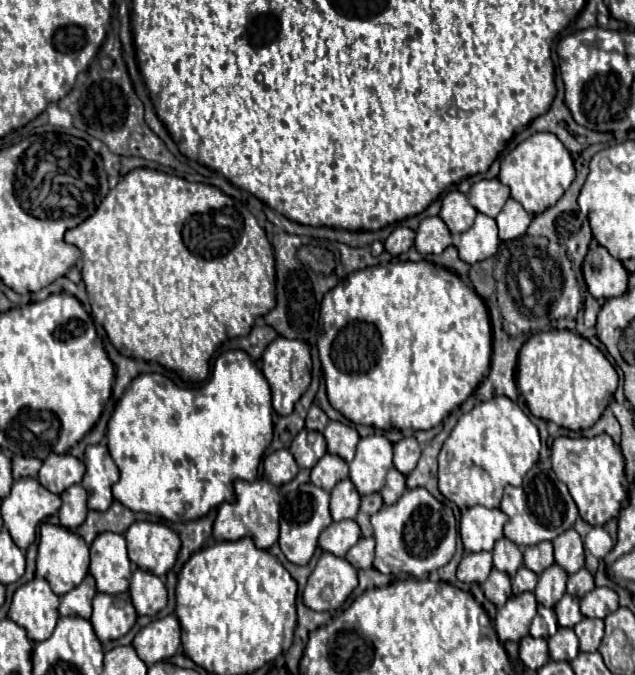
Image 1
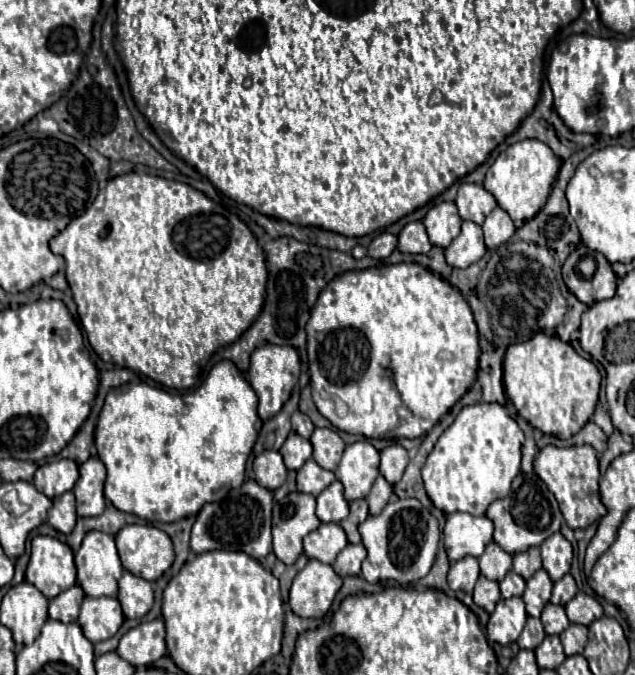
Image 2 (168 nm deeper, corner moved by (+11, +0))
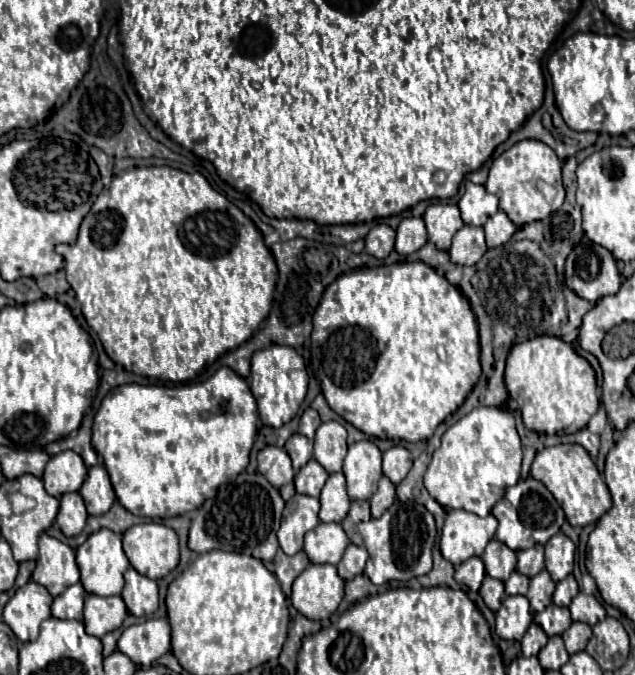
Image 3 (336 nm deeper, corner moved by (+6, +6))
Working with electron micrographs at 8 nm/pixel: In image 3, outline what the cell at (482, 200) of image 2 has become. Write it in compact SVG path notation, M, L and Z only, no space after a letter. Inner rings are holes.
M466 181L466 193L458 201L458 207L466 225L482 227L488 221L488 217L498 211L498 197L486 193L482 185Z

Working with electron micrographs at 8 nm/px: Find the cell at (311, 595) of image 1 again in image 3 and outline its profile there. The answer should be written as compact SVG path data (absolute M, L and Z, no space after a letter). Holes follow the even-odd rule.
M308 565L294 581L290 601L306 619L328 619L344 597L344 581L334 565Z

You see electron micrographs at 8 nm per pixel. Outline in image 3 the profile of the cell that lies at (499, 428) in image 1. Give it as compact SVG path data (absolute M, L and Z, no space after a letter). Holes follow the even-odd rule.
M478 407L442 435L442 445L424 473L424 487L444 509L466 509L486 517L504 489L518 483L520 463L522 447L514 415L498 407Z

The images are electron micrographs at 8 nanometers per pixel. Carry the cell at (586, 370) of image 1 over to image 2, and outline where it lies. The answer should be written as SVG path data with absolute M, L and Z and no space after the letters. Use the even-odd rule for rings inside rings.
M537 333L529 341L507 347L503 361L503 383L507 397L513 401L523 419L543 433L569 439L591 419L595 411L601 373L593 361L581 357L569 343Z

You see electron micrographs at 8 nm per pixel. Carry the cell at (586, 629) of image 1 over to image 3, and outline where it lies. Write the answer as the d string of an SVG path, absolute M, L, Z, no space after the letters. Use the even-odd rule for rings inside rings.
M572 623L570 629L566 629L566 633L562 633L562 639L566 643L566 651L570 655L584 651L590 637L592 637L590 625L582 625L582 623Z

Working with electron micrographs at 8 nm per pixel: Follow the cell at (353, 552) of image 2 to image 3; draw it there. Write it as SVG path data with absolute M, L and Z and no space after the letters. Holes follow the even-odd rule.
M348 545L344 555L342 555L342 561L338 563L338 573L344 581L348 579L354 579L358 575L364 573L364 563L368 559L368 551L364 547L358 547L358 545Z

